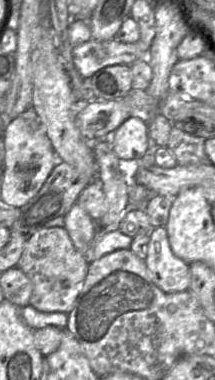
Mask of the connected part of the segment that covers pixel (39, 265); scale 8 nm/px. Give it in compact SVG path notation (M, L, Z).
M52 227L42 228L28 239L16 267L21 269L32 283L30 306L41 312L62 312L68 314L73 309L74 303L81 292L87 276L88 266L89 262L86 256L75 248L66 229L63 227Z

